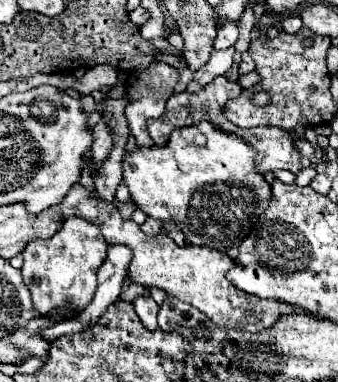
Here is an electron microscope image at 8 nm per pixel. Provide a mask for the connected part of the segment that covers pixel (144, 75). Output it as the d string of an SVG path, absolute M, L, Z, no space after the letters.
M154 62L152 66L148 66L148 70L136 70L128 78L126 88L128 88L130 104L126 106L126 118L128 118L130 134L136 138L136 144L138 146L152 146L154 144L152 138L150 138L150 134L148 134L148 130L146 130L146 120L160 118L164 114L166 100L172 96L172 90L174 90L176 82L178 82L176 68L172 68L172 66L164 64L164 62Z

